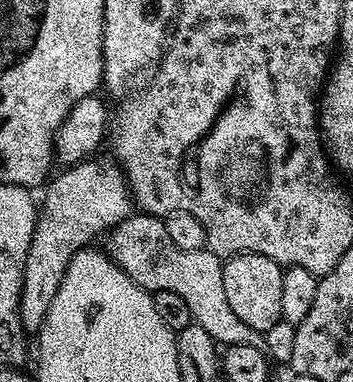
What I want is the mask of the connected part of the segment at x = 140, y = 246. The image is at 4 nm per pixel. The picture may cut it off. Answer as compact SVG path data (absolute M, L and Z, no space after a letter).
M141 212L131 213L129 218L109 231L106 240L105 253L141 290L176 292L176 296L181 296L188 304L191 319L204 328L204 332L208 332L215 342L223 347L232 344L263 345L263 335L248 328L248 324L244 324L244 320L240 320L240 316L236 316L228 304L228 296L224 293L223 259L218 255L208 249L184 252L184 248L176 248L168 237L165 221Z

